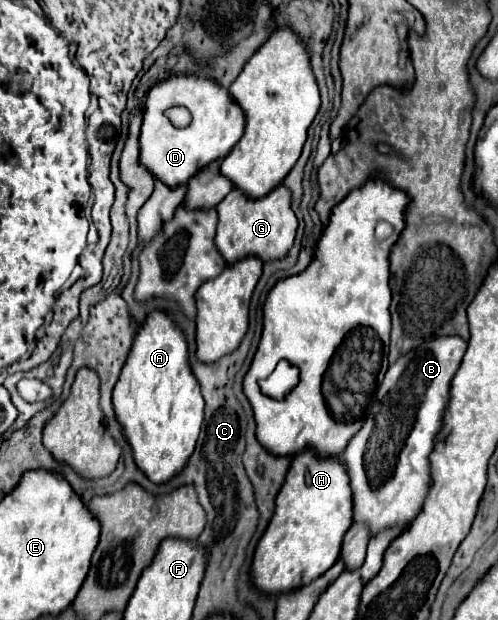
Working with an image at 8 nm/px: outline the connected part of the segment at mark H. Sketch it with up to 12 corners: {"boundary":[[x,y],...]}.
{"boundary":[[293,456],[251,580],[329,570],[353,522],[345,462]]}

